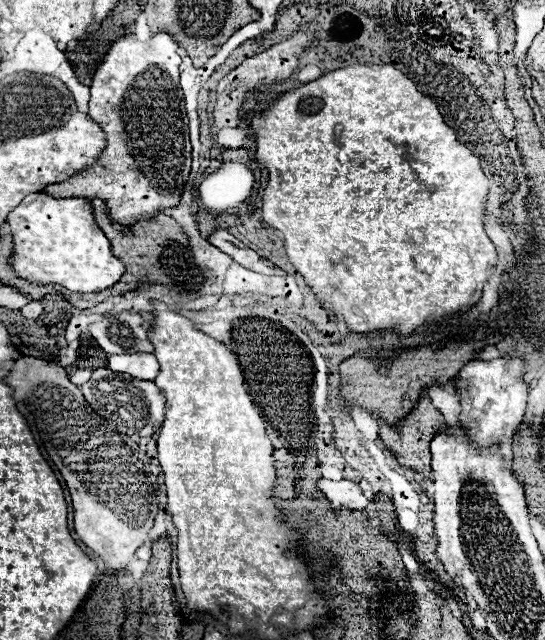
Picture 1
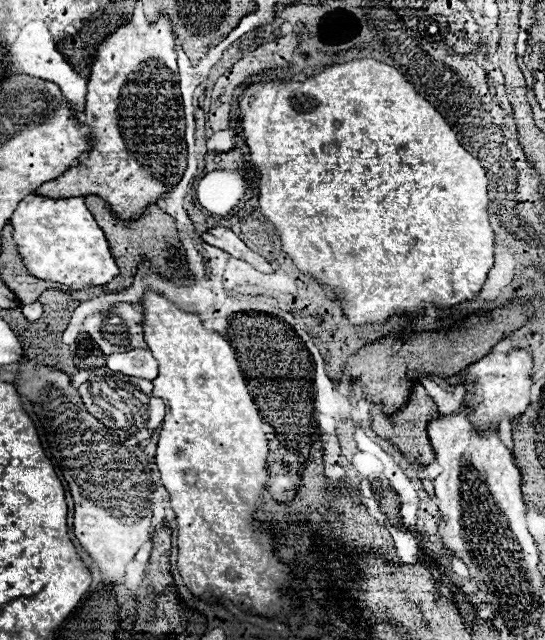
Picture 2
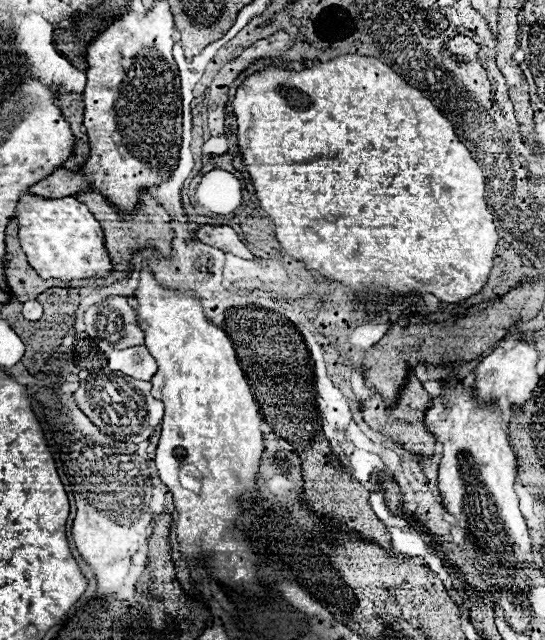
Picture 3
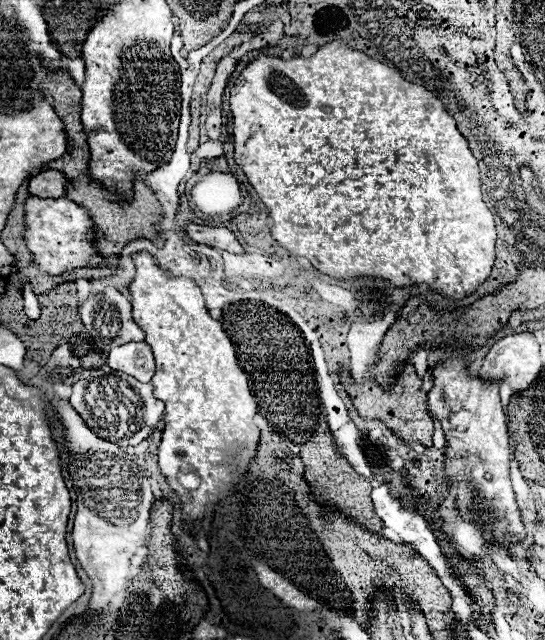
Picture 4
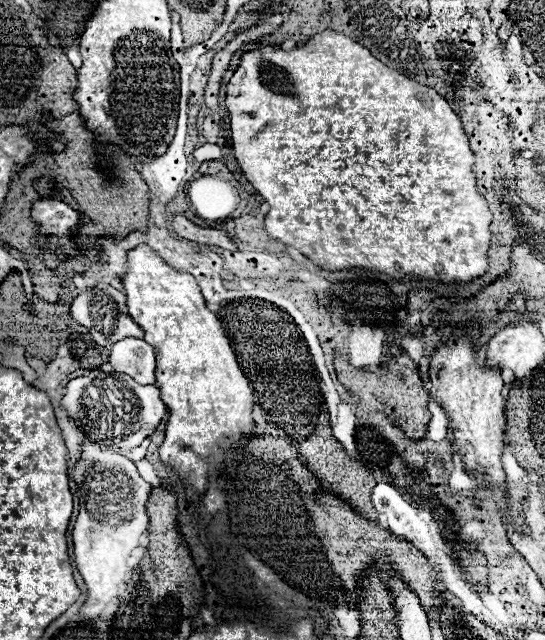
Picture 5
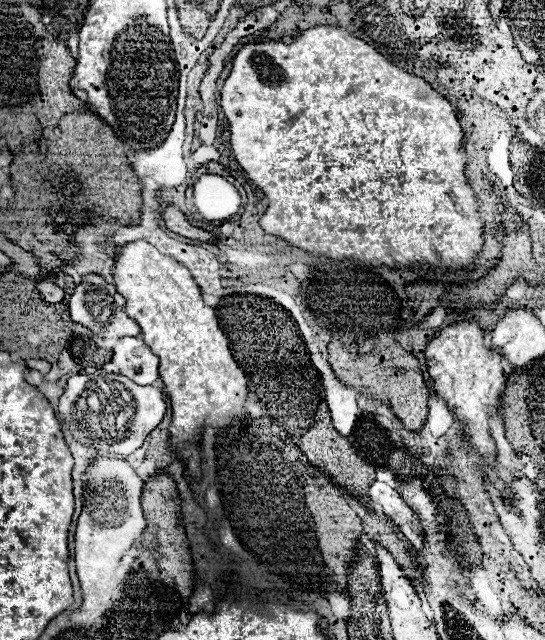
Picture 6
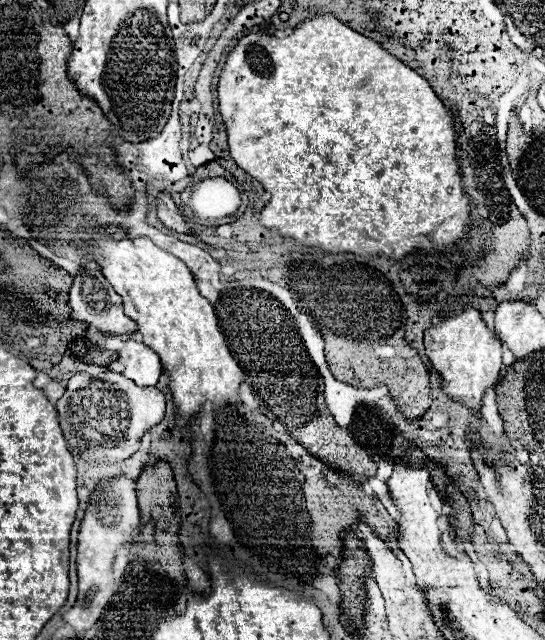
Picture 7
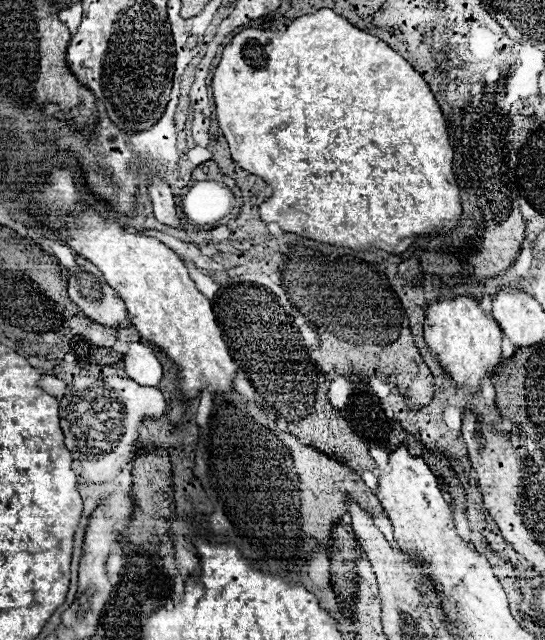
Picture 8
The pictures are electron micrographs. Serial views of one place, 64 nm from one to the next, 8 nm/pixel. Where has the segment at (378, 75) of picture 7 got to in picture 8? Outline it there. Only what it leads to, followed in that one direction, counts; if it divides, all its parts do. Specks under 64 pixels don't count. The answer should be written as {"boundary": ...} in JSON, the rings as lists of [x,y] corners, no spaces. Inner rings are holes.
{"boundary":[[[320,8],[314,14],[304,14],[292,20],[286,26],[286,30],[278,30],[278,32],[248,28],[236,34],[232,42],[226,44],[222,50],[220,64],[214,70],[212,92],[214,92],[218,126],[224,132],[228,144],[232,142],[230,146],[234,146],[230,148],[232,158],[240,164],[240,168],[264,178],[272,186],[272,196],[260,204],[260,216],[264,222],[276,222],[286,232],[298,234],[302,238],[318,240],[322,244],[332,244],[332,246],[342,246],[342,248],[352,248],[352,250],[366,250],[368,246],[376,246],[390,254],[400,254],[408,250],[410,244],[416,240],[416,236],[442,234],[458,226],[462,204],[458,196],[460,194],[458,184],[452,172],[454,152],[452,152],[452,146],[448,144],[444,114],[438,102],[434,100],[426,80],[386,42],[352,26],[346,18],[338,16],[334,10]]]}

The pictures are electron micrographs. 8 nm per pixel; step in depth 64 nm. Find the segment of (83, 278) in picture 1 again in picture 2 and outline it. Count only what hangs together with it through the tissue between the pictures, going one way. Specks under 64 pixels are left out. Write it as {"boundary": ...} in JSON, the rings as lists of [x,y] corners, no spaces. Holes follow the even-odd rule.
{"boundary":[[[28,194],[14,210],[10,224],[14,226],[14,240],[18,244],[24,266],[40,280],[52,280],[66,284],[72,290],[82,290],[86,286],[108,284],[114,276],[118,276],[118,266],[110,254],[110,246],[104,238],[104,232],[96,224],[82,198],[44,198],[38,194]]]}

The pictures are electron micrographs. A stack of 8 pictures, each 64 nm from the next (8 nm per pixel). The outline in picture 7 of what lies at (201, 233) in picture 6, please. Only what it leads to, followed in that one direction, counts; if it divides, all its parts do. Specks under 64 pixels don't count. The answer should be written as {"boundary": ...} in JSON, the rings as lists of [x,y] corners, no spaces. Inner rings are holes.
{"boundary":[[[158,192],[158,194],[156,194],[156,212],[158,212],[160,222],[162,222],[166,228],[172,228],[172,230],[182,232],[182,234],[188,234],[188,232],[190,232],[188,224],[186,224],[184,218],[178,214],[178,208],[176,208],[176,204],[174,204],[174,200],[170,198],[168,192]]]}

